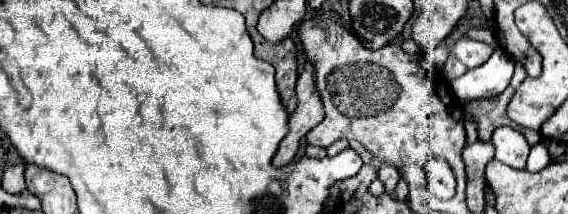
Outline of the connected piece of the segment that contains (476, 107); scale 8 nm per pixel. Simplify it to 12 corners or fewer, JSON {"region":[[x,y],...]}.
{"region":[[514,88],[494,98],[468,102],[480,140],[496,126],[516,128],[506,116]]}

